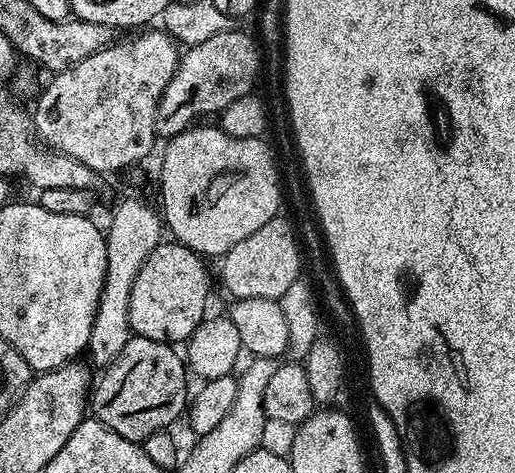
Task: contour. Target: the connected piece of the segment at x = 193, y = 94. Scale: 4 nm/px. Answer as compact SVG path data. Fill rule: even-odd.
M243 29L218 32L197 46L187 47L183 51L180 66L174 72L170 84L166 84L166 92L162 92L158 112L156 113L156 132L161 139L170 140L175 134L193 125L203 114L219 115L226 107L238 100L244 94L253 93L252 85L256 82L256 73L260 70L260 54L256 51L256 42L248 34L243 34Z

